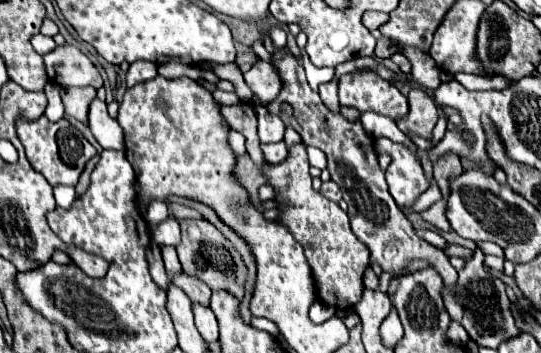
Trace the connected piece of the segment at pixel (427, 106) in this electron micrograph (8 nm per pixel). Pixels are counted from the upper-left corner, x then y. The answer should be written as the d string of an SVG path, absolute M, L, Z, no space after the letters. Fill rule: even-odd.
M412 88L408 94L408 116L400 118L396 124L404 134L416 134L422 138L430 138L434 124L438 122L438 110L434 100L422 90Z

